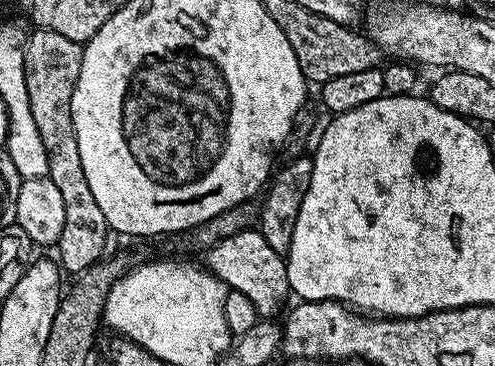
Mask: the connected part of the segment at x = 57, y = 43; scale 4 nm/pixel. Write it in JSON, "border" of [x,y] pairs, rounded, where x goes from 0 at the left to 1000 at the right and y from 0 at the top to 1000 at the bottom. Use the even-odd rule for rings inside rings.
{"border":[[[71,77],[48,123],[51,227],[59,246],[61,298],[97,423],[97,484],[131,552],[131,628],[123,628],[115,710],[129,746],[147,749],[162,749],[210,708],[208,675],[220,648],[212,585],[204,585],[204,563],[196,563],[196,541],[188,541],[188,519],[180,519],[172,454],[164,454],[164,410],[156,410],[156,366],[147,355],[147,246],[164,202],[166,167],[168,123],[107,82]]]}

